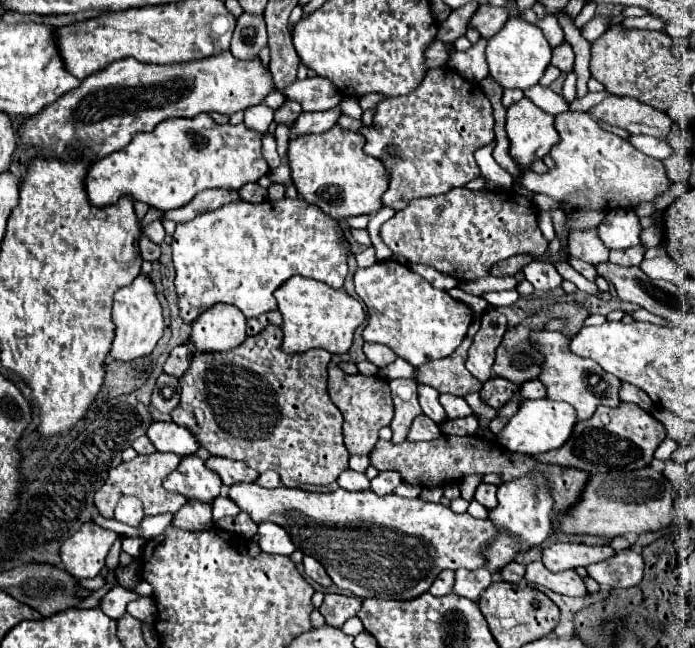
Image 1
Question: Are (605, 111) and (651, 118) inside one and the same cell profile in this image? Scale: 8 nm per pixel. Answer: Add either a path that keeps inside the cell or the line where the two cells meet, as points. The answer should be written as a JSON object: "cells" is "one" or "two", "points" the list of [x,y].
{"cells":"one","points":[[629,108]]}

